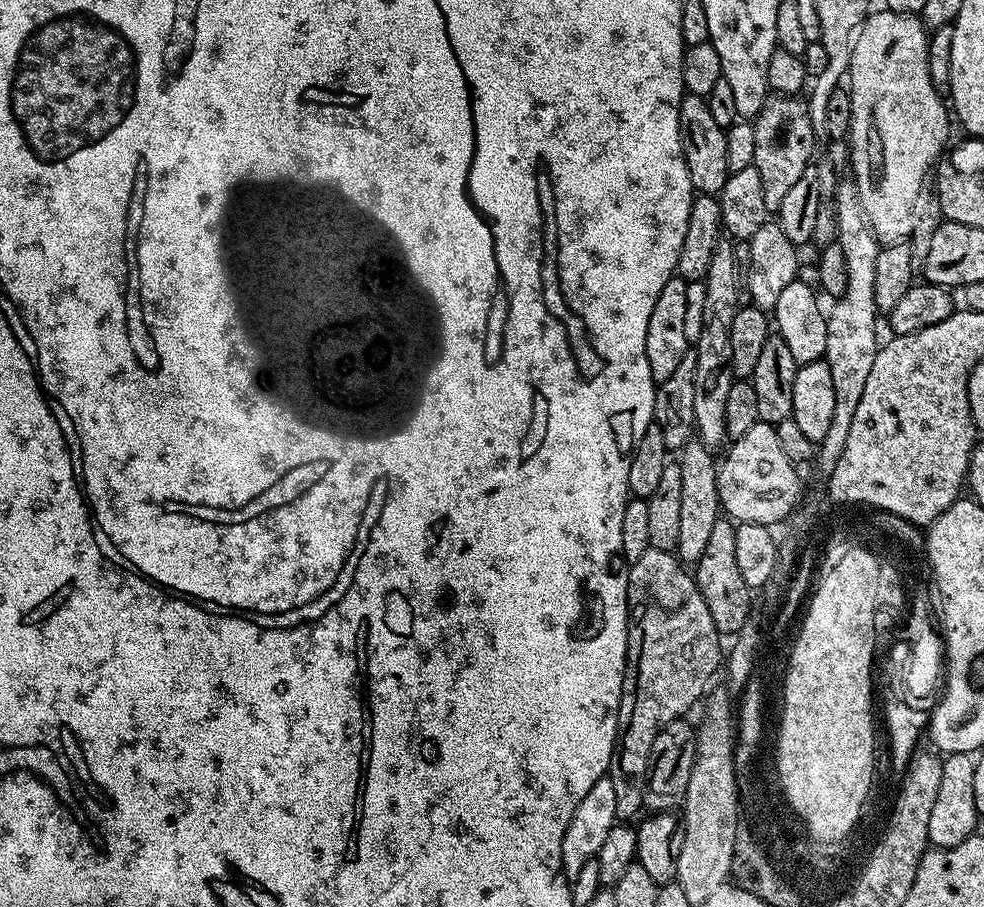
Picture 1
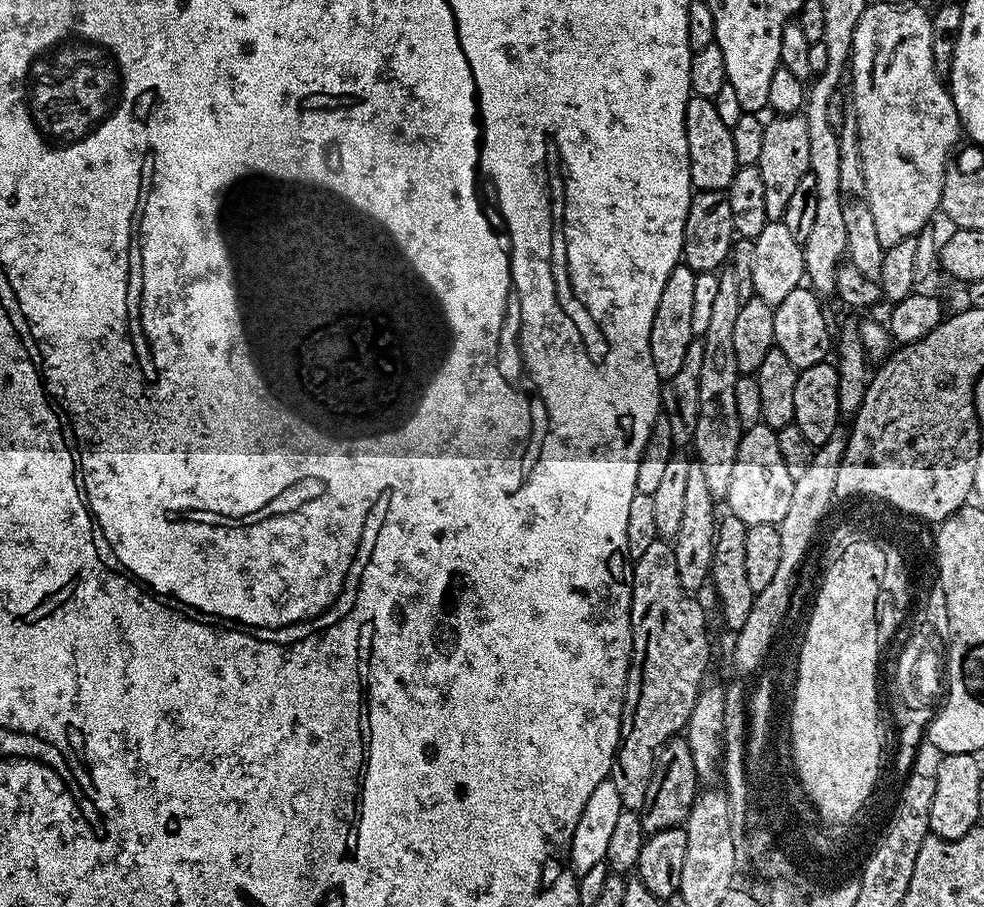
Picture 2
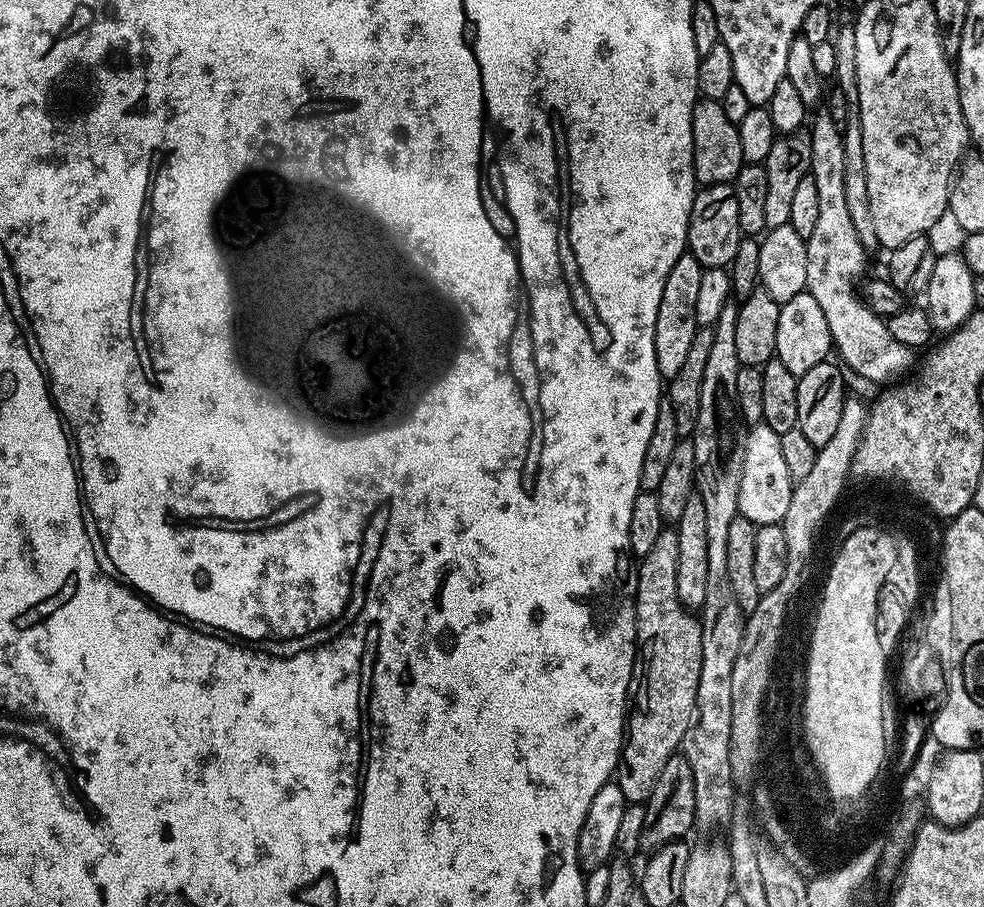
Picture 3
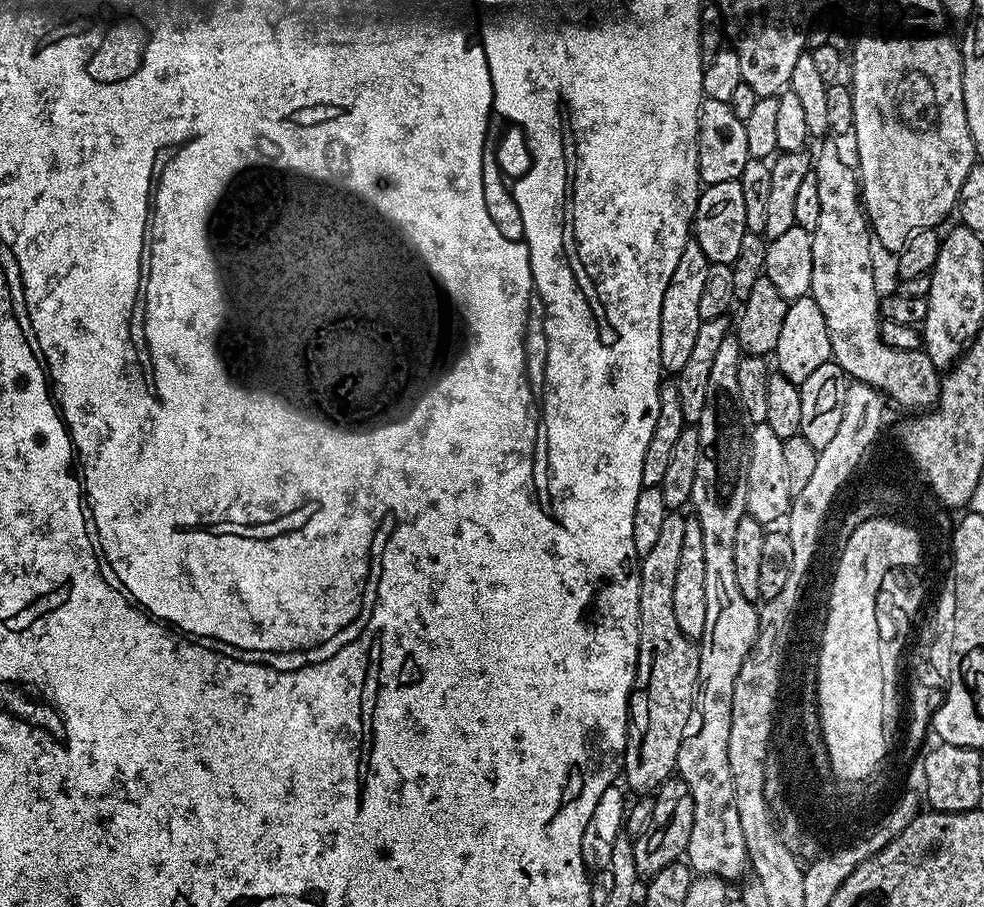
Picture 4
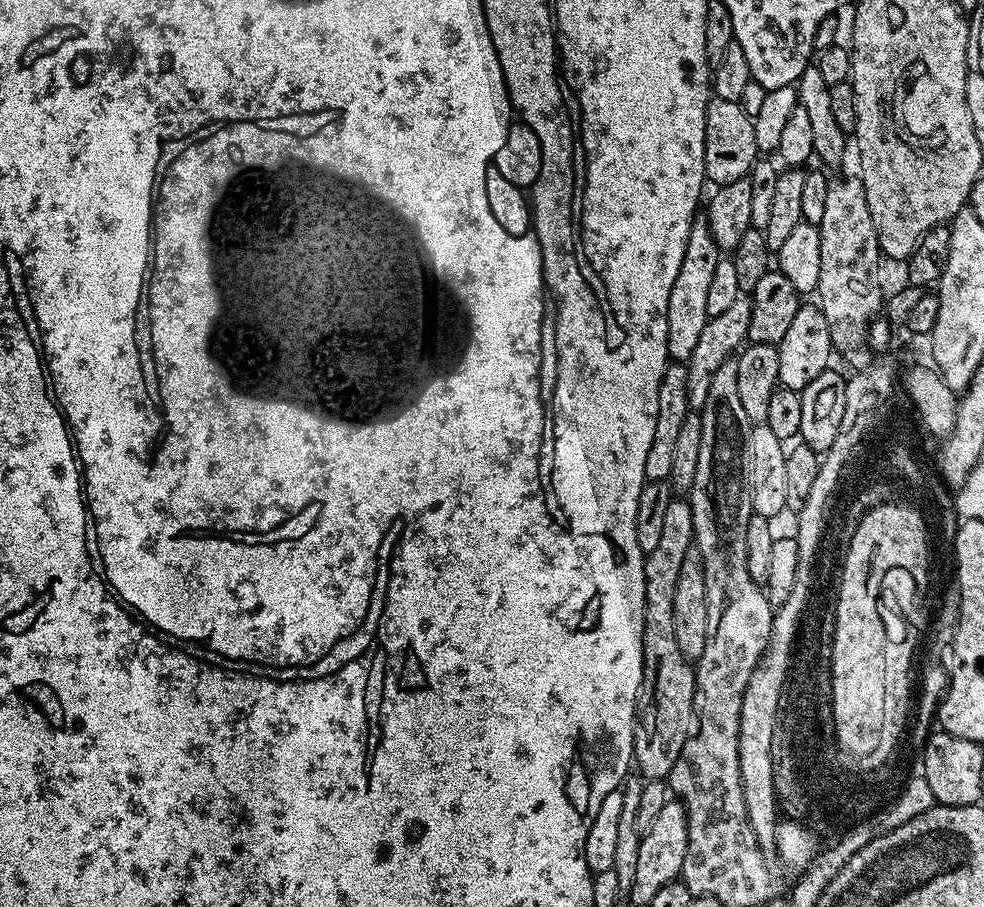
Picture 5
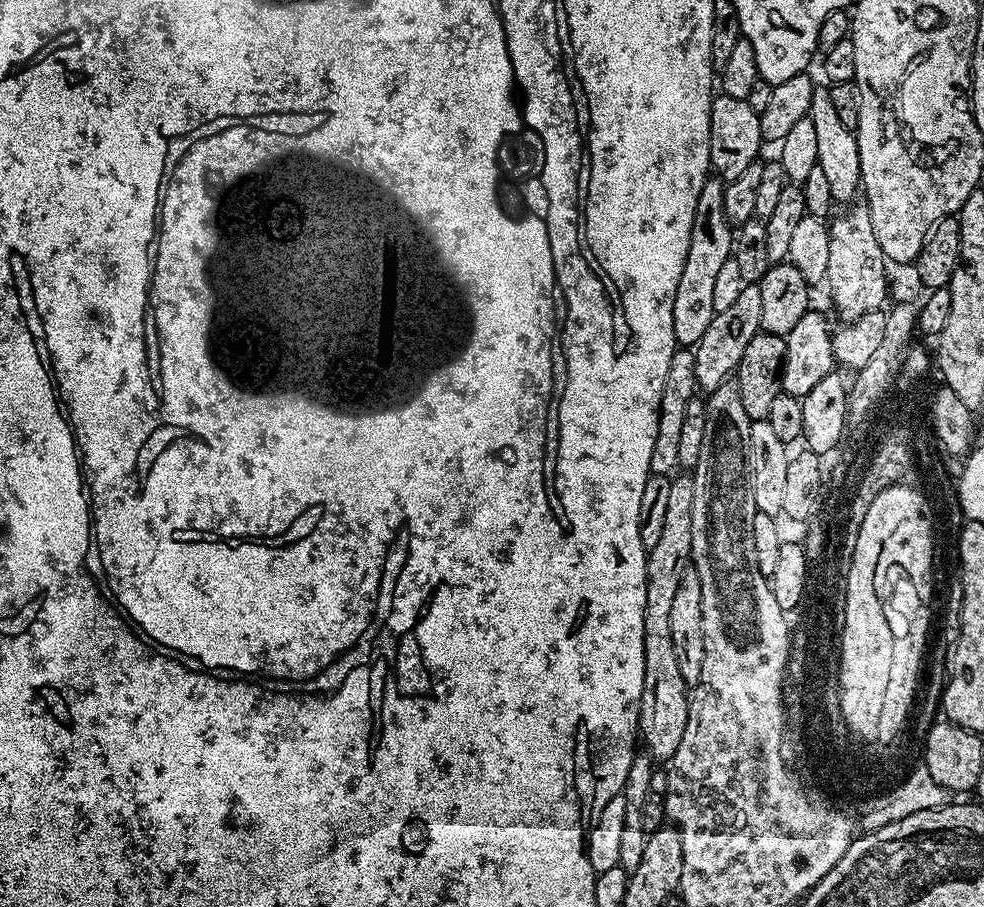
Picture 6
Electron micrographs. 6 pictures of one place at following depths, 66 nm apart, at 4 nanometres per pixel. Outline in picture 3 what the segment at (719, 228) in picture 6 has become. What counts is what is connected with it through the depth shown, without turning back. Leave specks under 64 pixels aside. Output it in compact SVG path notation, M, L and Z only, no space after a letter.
M685 254L674 262L670 275L666 277L666 286L662 286L662 302L658 302L658 322L654 322L654 358L658 362L658 370L665 381L672 380L674 374L684 365L690 345L694 343L694 334L698 327L694 318L694 309L698 303L698 289L704 268L691 254Z

